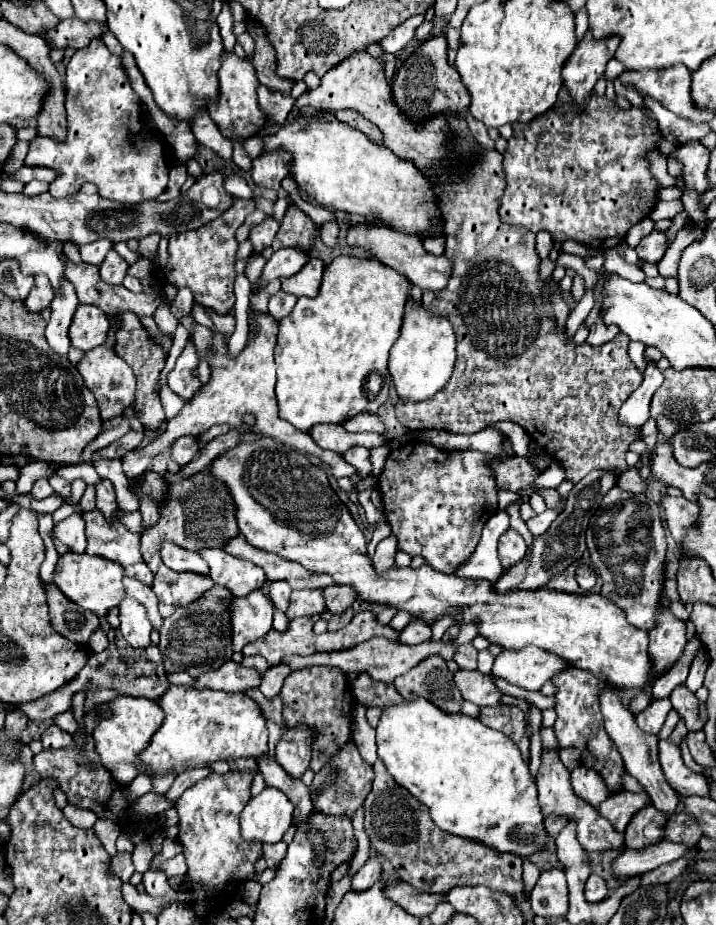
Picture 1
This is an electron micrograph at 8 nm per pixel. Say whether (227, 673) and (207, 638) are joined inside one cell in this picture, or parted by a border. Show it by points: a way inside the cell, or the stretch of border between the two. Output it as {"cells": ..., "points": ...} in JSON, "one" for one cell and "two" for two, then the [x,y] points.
{"cells":"two","points":[[195,679],[204,672],[218,669],[222,664],[228,663],[231,660]]}

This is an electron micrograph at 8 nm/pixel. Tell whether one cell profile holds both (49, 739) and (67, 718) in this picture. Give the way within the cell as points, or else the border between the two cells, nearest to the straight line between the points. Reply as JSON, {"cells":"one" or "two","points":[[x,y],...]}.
{"cells":"two","points":[[54,725],[72,734]]}

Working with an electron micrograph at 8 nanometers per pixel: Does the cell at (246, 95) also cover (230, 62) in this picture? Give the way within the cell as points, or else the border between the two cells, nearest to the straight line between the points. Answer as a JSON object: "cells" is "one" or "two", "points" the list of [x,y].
{"cells":"one","points":[[241,77]]}

